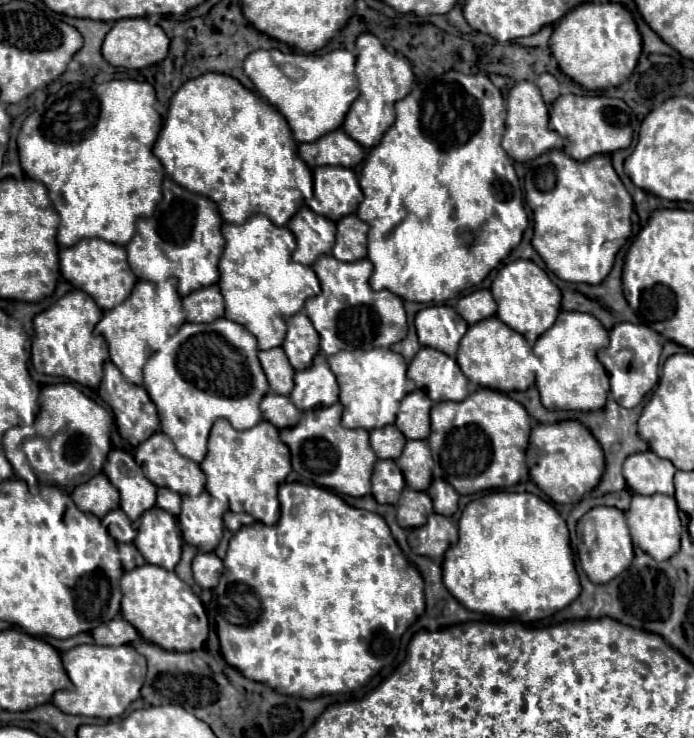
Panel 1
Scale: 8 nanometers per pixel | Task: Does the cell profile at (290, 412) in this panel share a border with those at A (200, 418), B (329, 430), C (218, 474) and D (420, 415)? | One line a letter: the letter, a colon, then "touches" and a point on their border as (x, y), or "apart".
A: touches (259, 405)
B: touches (292, 426)
C: touches (271, 424)
D: apart

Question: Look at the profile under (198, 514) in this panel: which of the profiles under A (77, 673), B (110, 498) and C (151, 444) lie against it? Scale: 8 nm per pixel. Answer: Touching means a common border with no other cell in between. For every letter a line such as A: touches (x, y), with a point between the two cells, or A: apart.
A: apart
B: apart
C: touches (191, 495)

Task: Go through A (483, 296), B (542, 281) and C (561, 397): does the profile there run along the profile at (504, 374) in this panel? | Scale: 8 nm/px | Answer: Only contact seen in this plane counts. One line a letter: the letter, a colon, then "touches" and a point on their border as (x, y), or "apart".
A: touches (482, 320)
B: touches (514, 330)
C: touches (531, 365)

